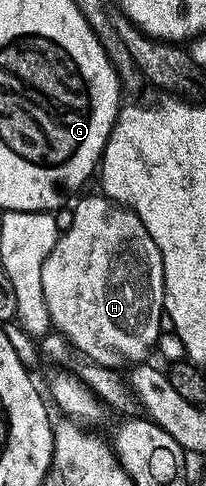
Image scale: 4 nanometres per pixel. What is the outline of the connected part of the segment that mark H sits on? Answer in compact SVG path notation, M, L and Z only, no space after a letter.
M105 194L97 195L83 195L83 200L73 205L72 226L59 235L43 263L44 299L50 323L69 343L71 340L84 355L90 356L86 358L99 365L113 365L114 356L123 356L129 362L142 362L157 342L162 324L164 328L162 255L156 242L152 242L152 234L148 234L144 222L140 222L132 209Z

